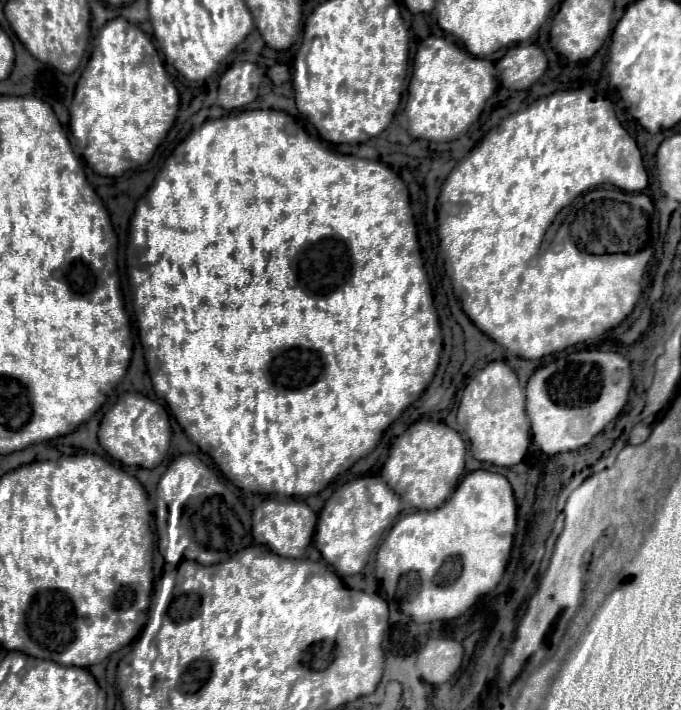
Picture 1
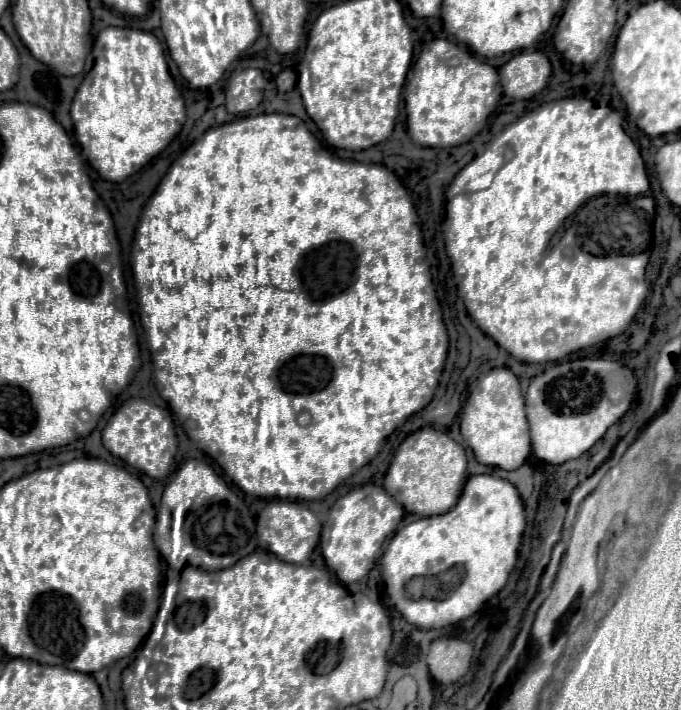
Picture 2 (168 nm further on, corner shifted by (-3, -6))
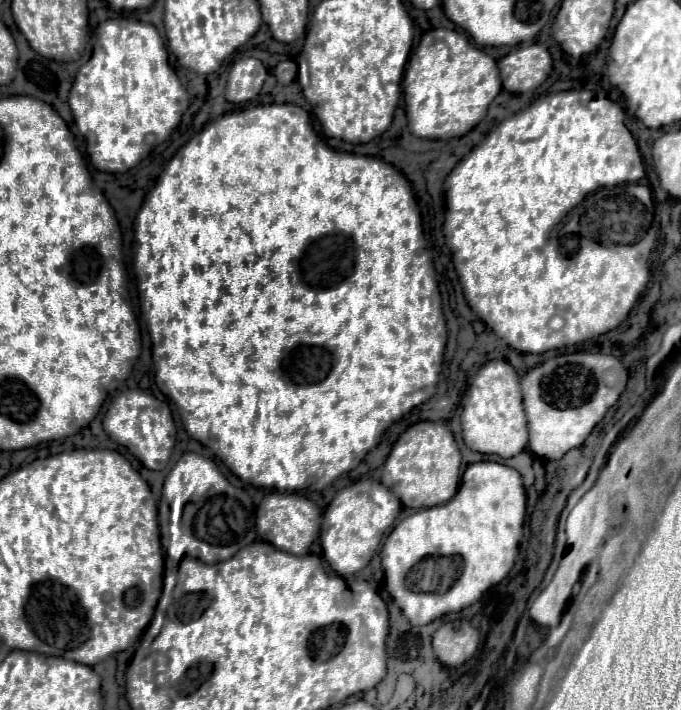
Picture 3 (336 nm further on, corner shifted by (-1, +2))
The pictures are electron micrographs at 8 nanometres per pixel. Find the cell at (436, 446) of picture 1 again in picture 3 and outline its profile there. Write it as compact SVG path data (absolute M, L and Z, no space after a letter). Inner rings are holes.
M417 422L407 428L395 442L383 472L381 482L395 492L407 508L431 508L449 502L459 486L461 452L451 430L437 422Z

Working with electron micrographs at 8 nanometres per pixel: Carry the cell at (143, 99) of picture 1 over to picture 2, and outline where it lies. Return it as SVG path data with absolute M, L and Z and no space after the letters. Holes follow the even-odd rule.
M108 27L96 36L88 57L94 57L93 67L79 86L71 106L74 135L89 164L101 174L101 178L123 182L156 159L179 134L187 120L185 100L169 72L163 46L151 32Z

